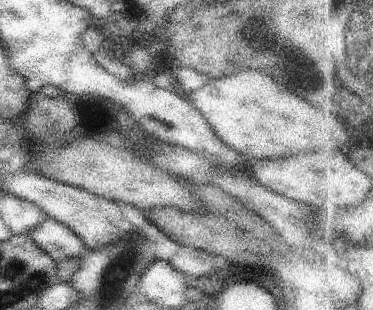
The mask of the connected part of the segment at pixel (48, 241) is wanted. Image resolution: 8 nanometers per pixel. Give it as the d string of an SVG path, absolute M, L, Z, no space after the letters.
M45 216L45 220L25 236L32 238L33 242L57 263L65 258L82 256L87 249L81 238L51 216Z

